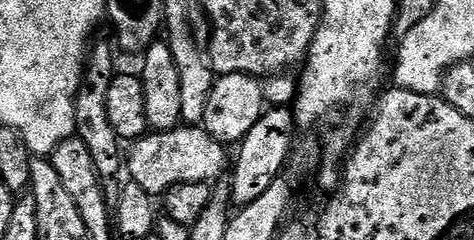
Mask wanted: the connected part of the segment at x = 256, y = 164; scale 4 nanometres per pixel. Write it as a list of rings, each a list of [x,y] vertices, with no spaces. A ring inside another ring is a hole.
[[[273,106],[263,112],[255,128],[242,139],[237,148],[236,163],[230,175],[231,202],[238,207],[248,205],[270,188],[277,177],[283,174],[292,145],[292,131],[295,131],[294,114],[287,106]]]

